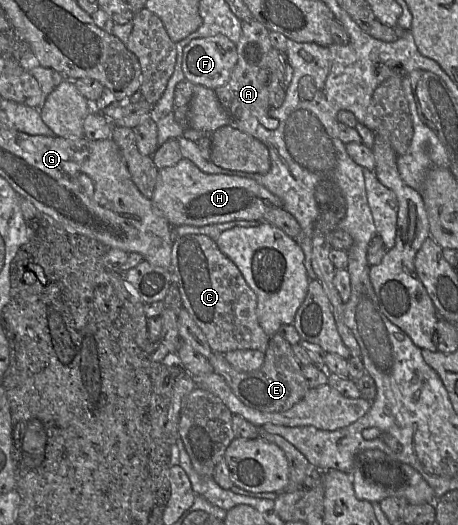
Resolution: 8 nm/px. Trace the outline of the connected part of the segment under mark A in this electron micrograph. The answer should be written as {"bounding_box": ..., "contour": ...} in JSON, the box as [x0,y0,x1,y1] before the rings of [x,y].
{"bounding_box":[215,20,279,130],"contour":[[[253,20],[242,24],[242,34],[236,44],[238,59],[228,82],[217,88],[215,94],[229,116],[234,121],[246,121],[256,118],[268,130],[278,127],[279,121],[268,115],[269,103],[269,70],[266,68],[266,56],[273,48],[269,39],[269,30],[260,22]]]}

